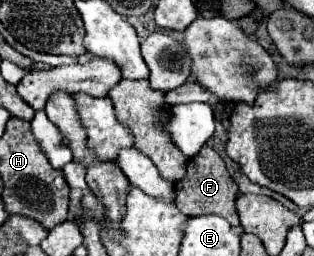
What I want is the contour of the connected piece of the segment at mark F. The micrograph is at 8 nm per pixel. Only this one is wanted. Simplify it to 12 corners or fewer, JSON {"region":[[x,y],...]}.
{"region":[[208,145],[176,183],[184,215],[240,225],[238,185]]}

